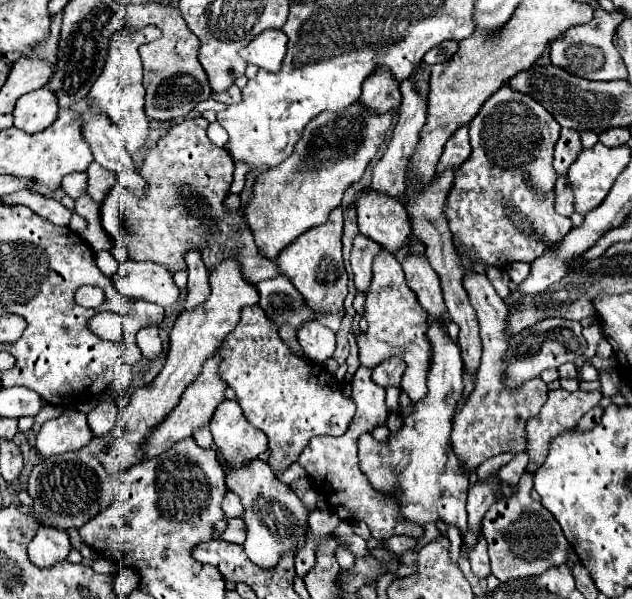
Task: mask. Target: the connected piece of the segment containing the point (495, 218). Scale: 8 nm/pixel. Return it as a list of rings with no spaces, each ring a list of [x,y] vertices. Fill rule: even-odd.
[[[501,86],[479,110],[479,114],[469,124],[469,136],[473,152],[465,164],[455,170],[455,182],[447,198],[445,216],[449,220],[449,228],[453,232],[453,240],[457,248],[465,248],[471,254],[471,260],[485,262],[487,266],[505,268],[511,262],[533,262],[539,254],[545,252],[549,244],[559,242],[571,228],[571,220],[559,216],[553,208],[553,186],[555,186],[555,170],[553,170],[553,148],[559,140],[561,126],[557,120],[531,96],[521,94],[519,90],[511,90],[511,86]],[[523,174],[533,178],[537,190],[545,192],[545,198],[537,198],[537,190],[529,188],[523,180]],[[505,202],[523,212],[535,228],[535,236],[523,236],[505,216]]]

